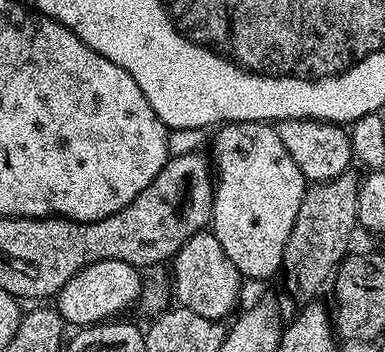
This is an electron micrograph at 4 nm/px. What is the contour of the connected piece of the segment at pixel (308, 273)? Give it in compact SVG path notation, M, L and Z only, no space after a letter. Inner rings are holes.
M347 171L333 180L321 180L313 183L305 191L302 198L302 206L298 210L298 218L294 218L294 230L290 230L290 238L286 242L284 251L284 262L282 265L282 277L284 276L284 288L288 291L288 296L292 300L297 300L297 305L303 306L320 292L320 287L324 283L331 281L335 277L337 268L344 261L344 257L349 255L348 239L352 236L352 231L357 231L358 221L356 219L356 207L358 206L357 177L352 177L353 173Z

